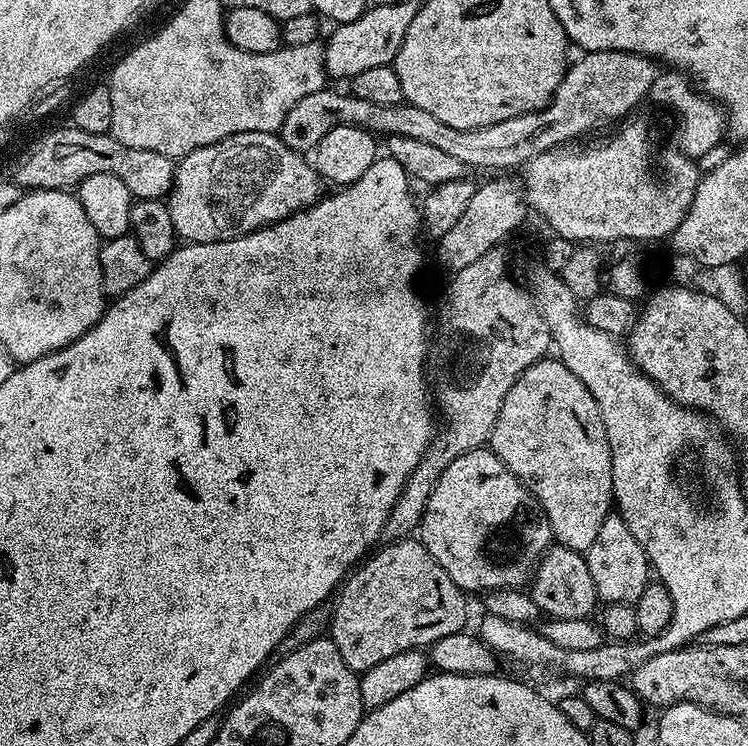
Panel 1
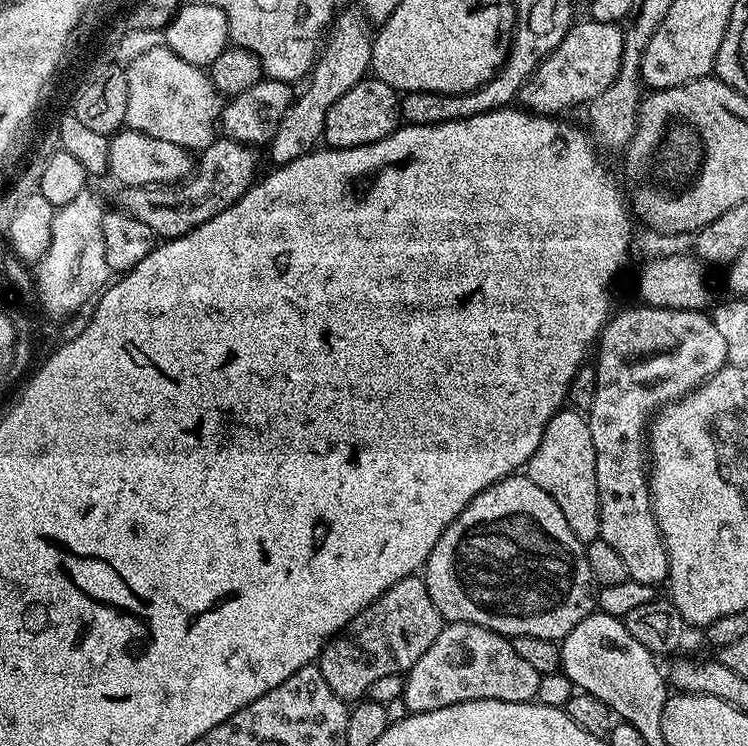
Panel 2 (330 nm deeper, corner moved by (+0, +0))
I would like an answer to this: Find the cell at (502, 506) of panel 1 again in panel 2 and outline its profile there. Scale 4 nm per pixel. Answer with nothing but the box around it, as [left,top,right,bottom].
[422,474,598,642]

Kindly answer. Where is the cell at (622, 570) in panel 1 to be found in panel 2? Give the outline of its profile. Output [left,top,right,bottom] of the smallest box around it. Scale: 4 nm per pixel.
[586,308,728,586]

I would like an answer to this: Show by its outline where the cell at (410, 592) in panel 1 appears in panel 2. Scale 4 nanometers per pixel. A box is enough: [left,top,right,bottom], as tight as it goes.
[318,575,445,702]

